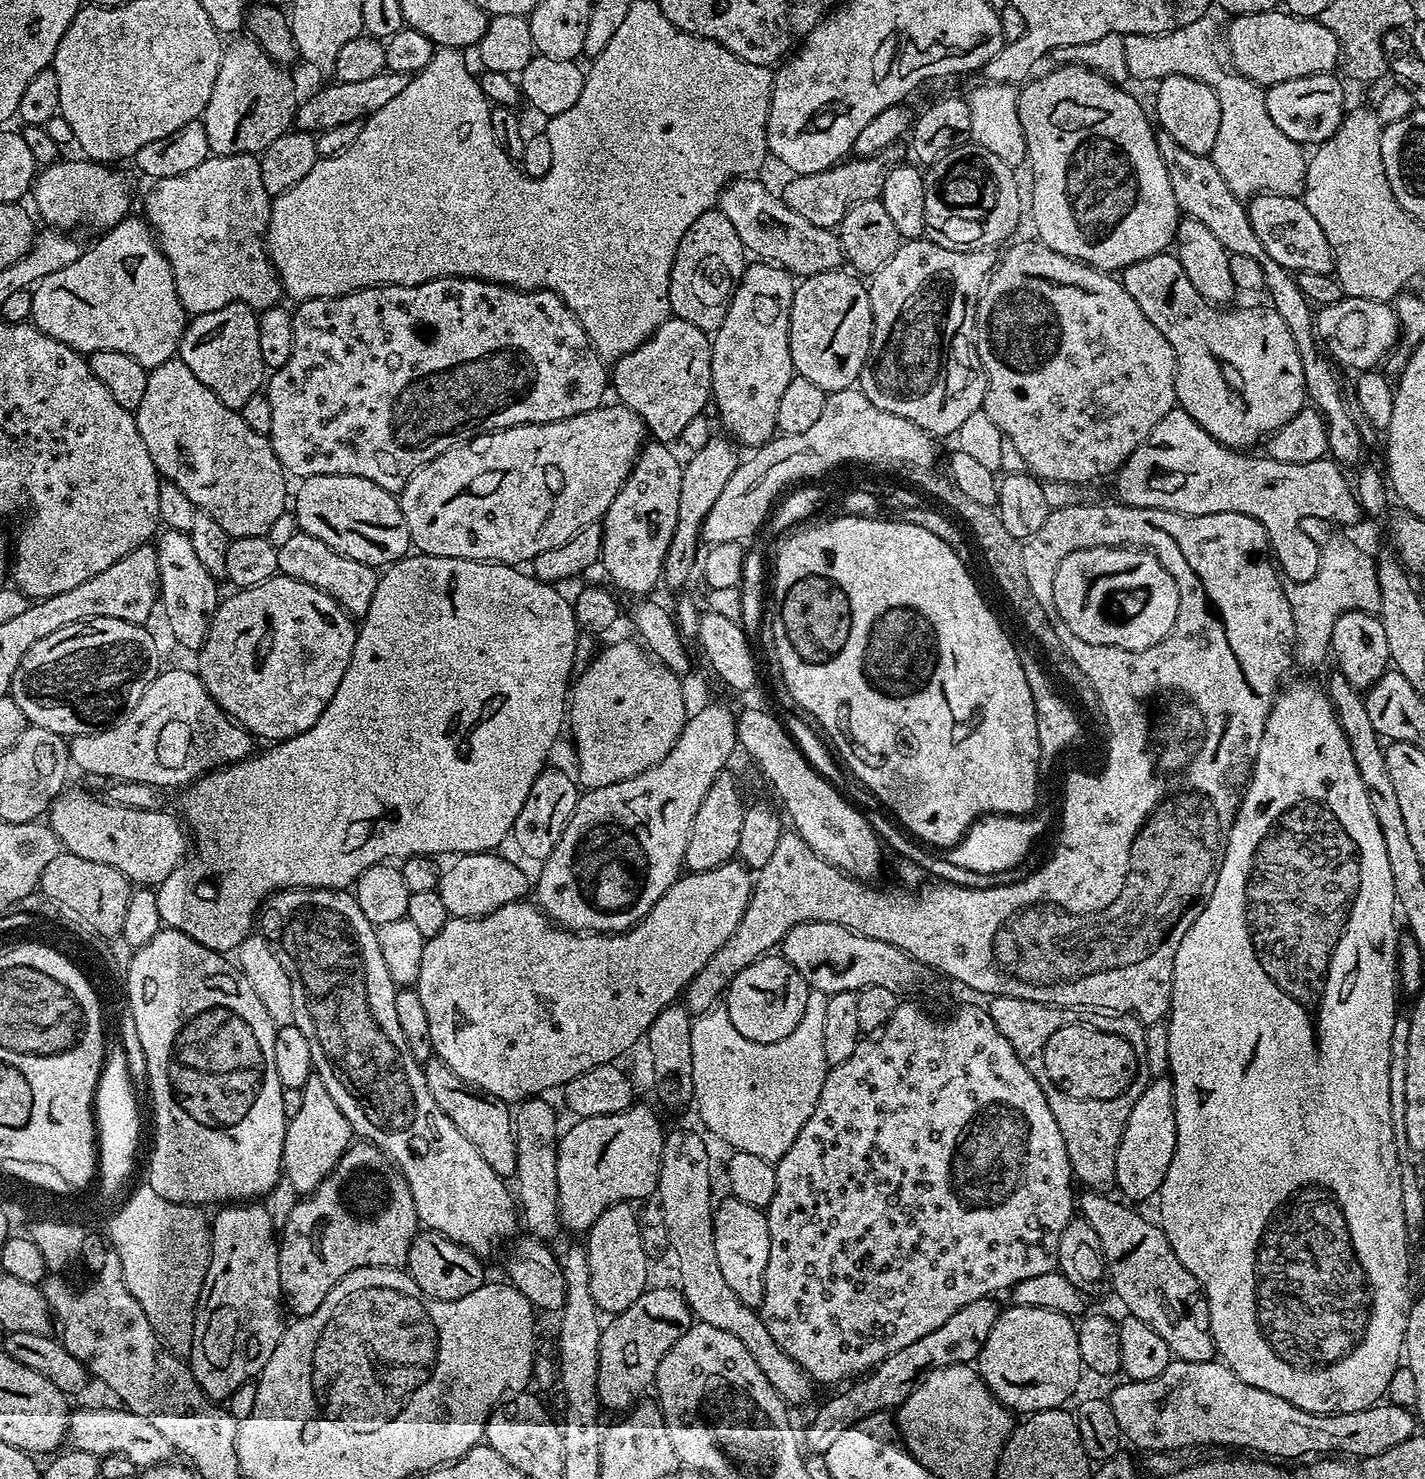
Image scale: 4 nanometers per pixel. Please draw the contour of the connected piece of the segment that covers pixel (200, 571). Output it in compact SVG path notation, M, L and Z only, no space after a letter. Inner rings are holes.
M164 528L155 537L154 547L158 554L158 574L160 575L159 603L164 608L164 620L172 631L172 636L191 654L199 653L204 639L208 637L210 622L220 605L222 592L216 589L217 577L202 566L188 533L173 528Z

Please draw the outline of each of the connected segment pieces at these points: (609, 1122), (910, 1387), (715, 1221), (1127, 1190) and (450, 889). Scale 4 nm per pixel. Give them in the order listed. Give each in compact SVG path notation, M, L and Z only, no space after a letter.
M640 1102L633 1103L632 1107L625 1112L605 1111L603 1116L586 1116L577 1119L576 1124L572 1124L568 1129L563 1129L562 1135L559 1137L556 1149L558 1150L558 1206L560 1207L560 1223L565 1229L568 1228L572 1232L587 1233L589 1228L594 1226L594 1222L598 1222L598 1218L612 1204L623 1204L625 1202L637 1202L636 1200L644 1200L648 1195L656 1192L656 1187L660 1181L660 1163L662 1162L662 1148L664 1146L665 1129L660 1129L660 1120Z
M984 1296L978 1302L970 1302L970 1306L962 1306L957 1313L946 1318L942 1326L931 1330L930 1334L919 1338L910 1346L903 1346L897 1353L890 1354L863 1378L852 1382L857 1384L830 1397L817 1410L812 1425L802 1432L803 1447L809 1453L823 1454L830 1450L830 1442L834 1442L834 1438L838 1438L842 1430L854 1426L862 1418L875 1412L899 1409L900 1404L906 1402L906 1398L910 1398L910 1394L914 1394L916 1387L934 1370L942 1370L955 1364L972 1364L979 1357L982 1346L986 1346L986 1338L990 1338L990 1330L996 1321L998 1307L996 1308L994 1301L992 1296Z
M727 1198L715 1205L712 1217L712 1233L714 1234L714 1254L718 1254L718 1267L722 1269L722 1275L726 1283L738 1298L746 1306L759 1309L764 1293L764 1275L766 1274L766 1258L770 1258L770 1230L768 1229L768 1217L763 1211L746 1202L735 1198Z
M1152 1078L1147 1081L1148 1088L1144 1088L1140 1092L1140 1097L1137 1095L1135 1099L1132 1101L1132 1109L1130 1110L1130 1118L1126 1122L1126 1130L1122 1134L1122 1138L1120 1139L1120 1144L1116 1148L1116 1188L1118 1189L1119 1195L1121 1197L1127 1198L1129 1201L1132 1200L1148 1200L1157 1195L1160 1191L1160 1187L1162 1186L1162 1182L1166 1178L1166 1170L1170 1166L1170 1158L1174 1158L1174 1154L1176 1153L1176 1111L1174 1110L1174 1094L1172 1093L1172 1082L1171 1079L1168 1078Z
M495 851L465 852L457 855L453 859L456 861L441 871L438 891L449 917L482 918L529 895L530 876L528 880L527 874L514 861L496 855L500 854Z

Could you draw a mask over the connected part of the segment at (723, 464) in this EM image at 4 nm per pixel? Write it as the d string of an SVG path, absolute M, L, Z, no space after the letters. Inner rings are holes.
M719 434L713 440L708 440L689 460L683 461L682 467L682 495L678 498L678 526L674 526L674 538L668 547L664 559L663 583L672 588L680 588L692 576L692 567L697 567L696 551L702 548L700 528L704 519L710 514L710 506L718 502L726 482L730 482L730 474L734 474L736 467L742 463L737 445L727 435Z

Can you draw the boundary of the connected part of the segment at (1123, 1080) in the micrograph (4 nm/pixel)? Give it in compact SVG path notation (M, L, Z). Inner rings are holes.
M1087 1022L1079 1024L1064 1024L1058 1030L1054 1030L1046 1038L1046 1044L1042 1050L1044 1059L1044 1075L1051 1078L1057 1072L1060 1075L1058 1087L1067 1096L1073 1096L1075 1100L1109 1100L1125 1095L1128 1087L1136 1080L1136 1075L1142 1072L1142 1058L1134 1050L1126 1038L1112 1030L1103 1027L1091 1028Z

